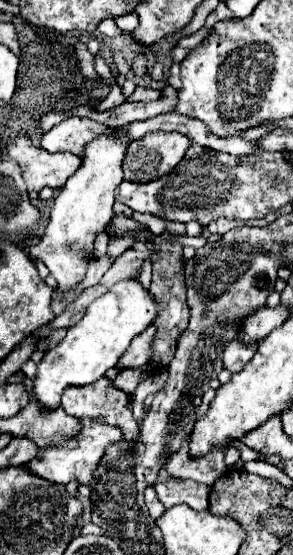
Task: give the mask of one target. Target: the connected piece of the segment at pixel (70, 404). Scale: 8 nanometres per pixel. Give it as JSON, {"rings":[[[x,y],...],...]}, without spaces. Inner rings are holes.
{"rings":[[[100,378],[96,384],[88,384],[88,388],[68,388],[62,394],[62,410],[68,416],[102,420],[116,426],[126,438],[138,434],[138,424],[128,408],[128,394],[112,388],[108,378]]]}

